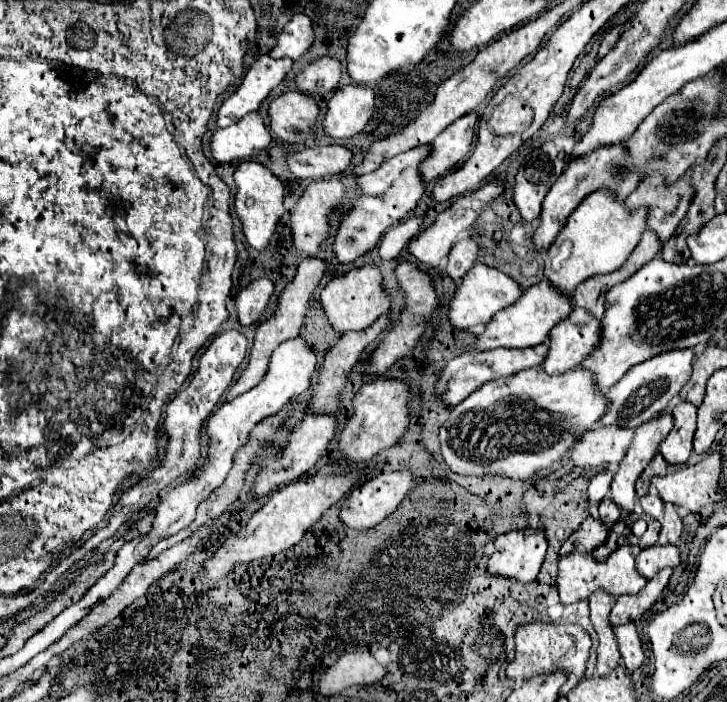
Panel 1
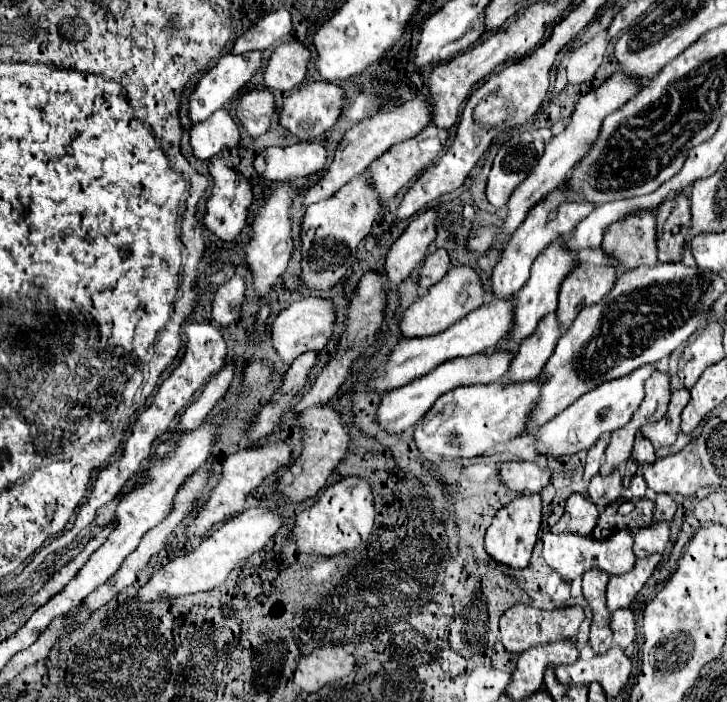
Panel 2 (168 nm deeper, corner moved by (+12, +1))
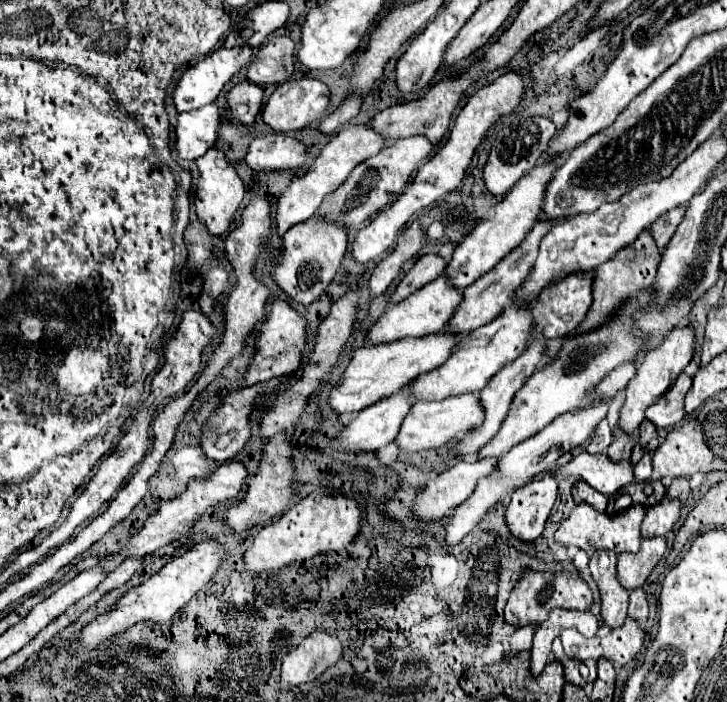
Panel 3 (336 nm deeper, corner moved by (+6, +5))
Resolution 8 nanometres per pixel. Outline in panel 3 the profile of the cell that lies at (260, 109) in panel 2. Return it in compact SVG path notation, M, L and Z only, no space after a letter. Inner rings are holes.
M240 83L232 87L232 91L228 93L232 117L238 119L242 125L252 125L262 113L262 95L264 89L254 83Z

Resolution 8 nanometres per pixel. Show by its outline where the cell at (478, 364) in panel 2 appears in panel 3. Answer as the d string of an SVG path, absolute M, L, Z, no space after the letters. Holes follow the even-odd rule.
M400 391L398 395L390 395L366 409L362 409L362 413L356 413L352 417L352 421L346 423L346 427L336 435L336 439L328 445L330 449L336 449L336 451L356 451L356 449L380 449L384 445L390 445L394 443L398 431L400 431L400 425L406 417L406 413L410 411L412 407L412 395L408 391Z

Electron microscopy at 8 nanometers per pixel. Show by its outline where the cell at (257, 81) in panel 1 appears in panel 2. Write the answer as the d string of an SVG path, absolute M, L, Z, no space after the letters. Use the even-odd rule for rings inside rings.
M248 51L242 55L234 55L234 53L222 55L218 59L218 63L210 71L206 71L190 91L190 97L188 97L190 121L204 121L216 109L222 109L236 95L236 91L240 91L240 87L244 87L250 81L250 77L260 67L262 67L262 53L260 51Z

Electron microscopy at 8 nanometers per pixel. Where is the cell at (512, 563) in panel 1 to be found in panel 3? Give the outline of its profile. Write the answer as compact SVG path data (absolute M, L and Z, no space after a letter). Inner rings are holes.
M550 473L530 485L518 487L506 507L508 531L524 543L534 543L544 531L544 523L552 511L556 493L558 485Z

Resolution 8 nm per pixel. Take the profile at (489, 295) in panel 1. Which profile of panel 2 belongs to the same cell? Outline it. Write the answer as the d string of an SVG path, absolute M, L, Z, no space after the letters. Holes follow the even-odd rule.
M452 267L442 281L432 285L426 295L422 295L418 301L414 301L400 317L398 329L402 337L426 337L436 335L466 317L470 311L478 309L484 303L484 289L480 285L480 279L476 271L470 271L468 267Z

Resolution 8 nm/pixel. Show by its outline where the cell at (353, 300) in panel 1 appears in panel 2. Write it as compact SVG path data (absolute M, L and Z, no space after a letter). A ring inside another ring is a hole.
M304 297L300 301L294 301L292 305L288 305L286 309L282 309L278 313L278 317L272 323L270 337L272 337L272 345L278 351L280 359L290 365L304 351L324 349L326 343L330 341L332 329L334 329L334 305L332 305L332 301L320 299L320 297Z

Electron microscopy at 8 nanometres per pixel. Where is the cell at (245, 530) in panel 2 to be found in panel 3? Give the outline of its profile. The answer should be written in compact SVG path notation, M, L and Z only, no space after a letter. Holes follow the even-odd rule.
M208 539L198 545L194 545L188 553L174 557L170 563L166 563L158 573L154 573L146 583L130 589L114 609L102 613L96 621L84 627L80 635L80 645L82 647L98 647L104 639L110 635L122 633L128 627L140 623L140 621L152 621L152 623L166 623L172 619L172 615L182 609L204 585L218 573L220 565L228 559L228 551L222 547L220 541Z

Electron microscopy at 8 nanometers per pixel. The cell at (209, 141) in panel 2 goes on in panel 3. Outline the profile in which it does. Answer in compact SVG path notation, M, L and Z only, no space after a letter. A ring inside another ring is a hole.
M206 105L190 113L182 113L176 125L176 149L182 159L196 161L218 141L222 115L218 105Z

